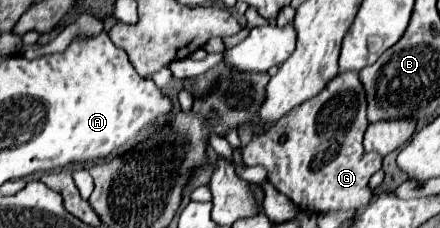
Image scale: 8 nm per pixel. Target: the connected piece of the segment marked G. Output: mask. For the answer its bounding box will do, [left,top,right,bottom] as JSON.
[242,72,382,210]

